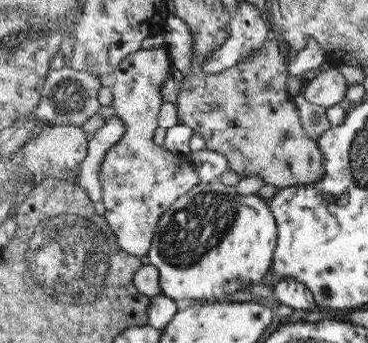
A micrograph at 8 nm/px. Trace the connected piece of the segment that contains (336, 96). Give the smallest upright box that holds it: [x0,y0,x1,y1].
[302,65,348,110]

